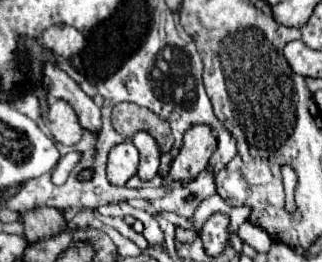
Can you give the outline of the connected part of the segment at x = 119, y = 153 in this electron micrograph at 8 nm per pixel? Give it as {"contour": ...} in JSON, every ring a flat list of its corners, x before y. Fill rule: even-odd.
{"contour":[[130,139,114,145,108,153,108,163,106,163,106,173,110,183,124,185,138,171,138,159,140,159,138,149]]}

